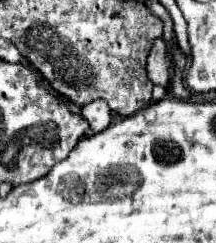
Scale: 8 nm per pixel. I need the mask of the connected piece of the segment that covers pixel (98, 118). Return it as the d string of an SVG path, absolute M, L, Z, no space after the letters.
M93 100L85 106L81 106L81 116L91 124L93 132L105 130L111 122L111 110L109 110L107 102L101 102L101 100Z

